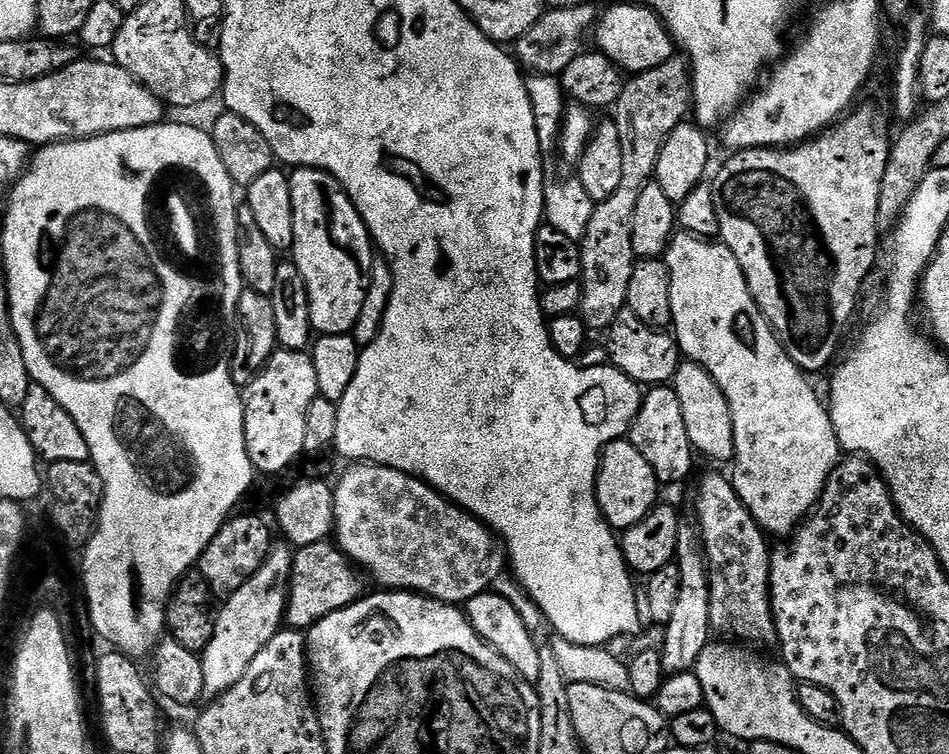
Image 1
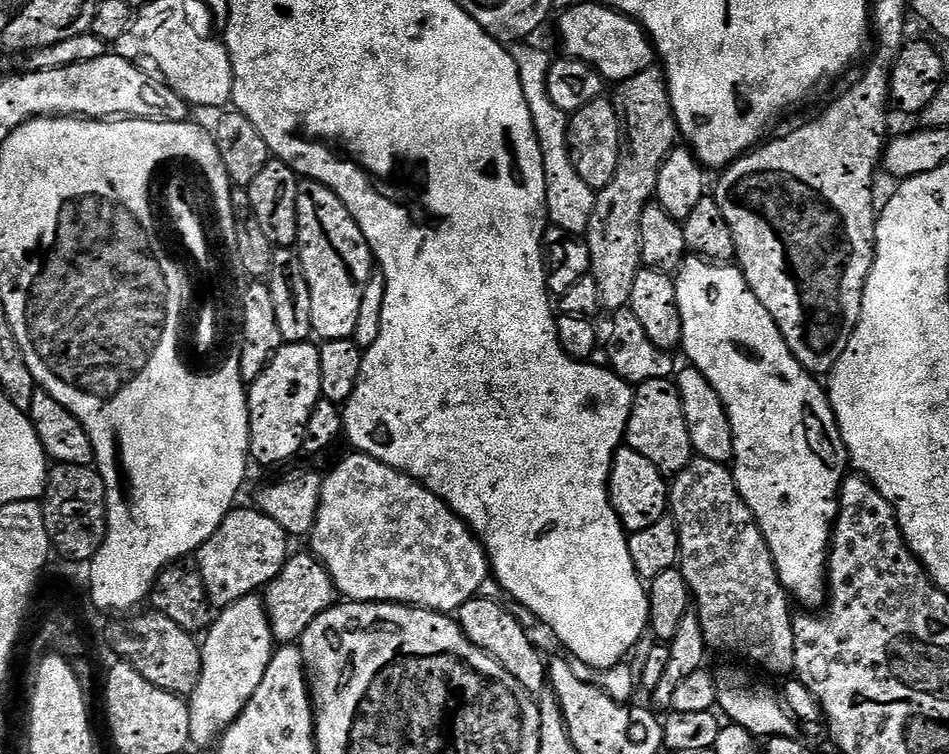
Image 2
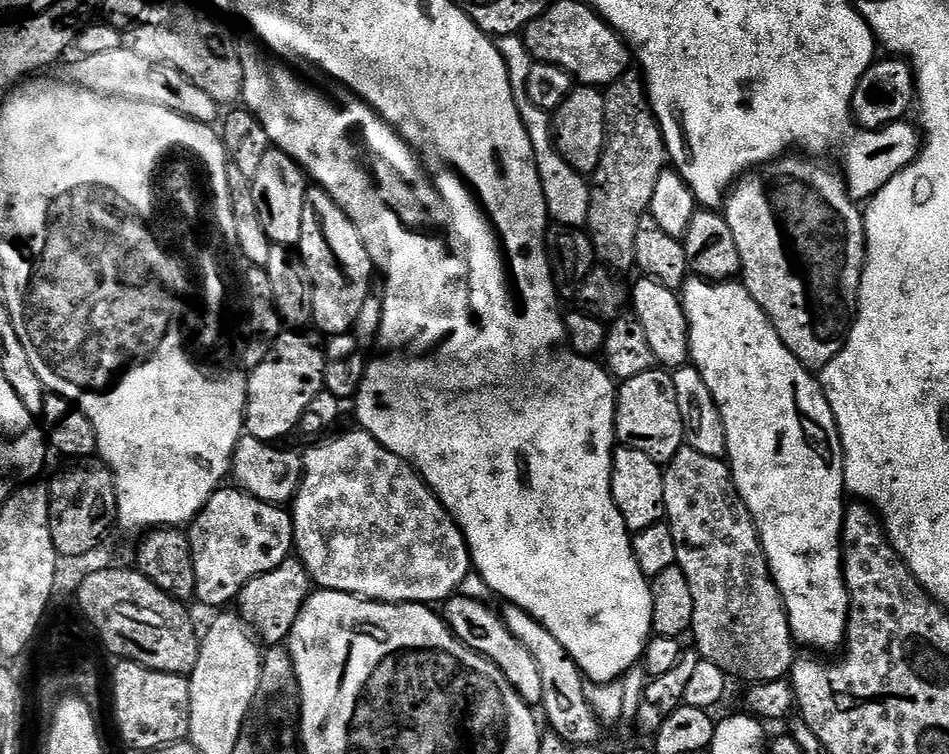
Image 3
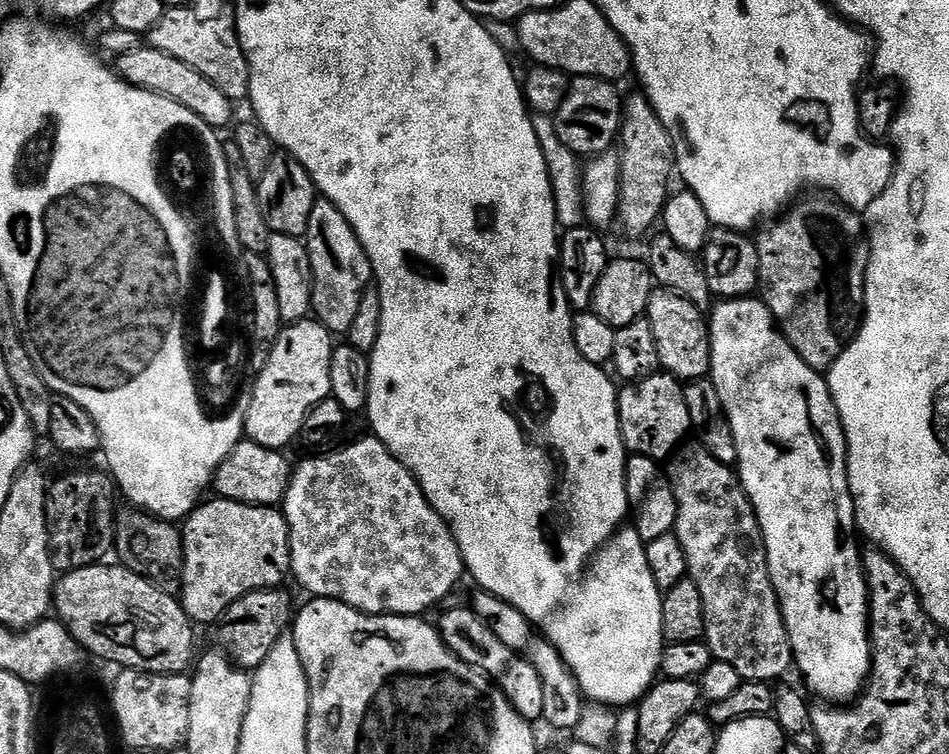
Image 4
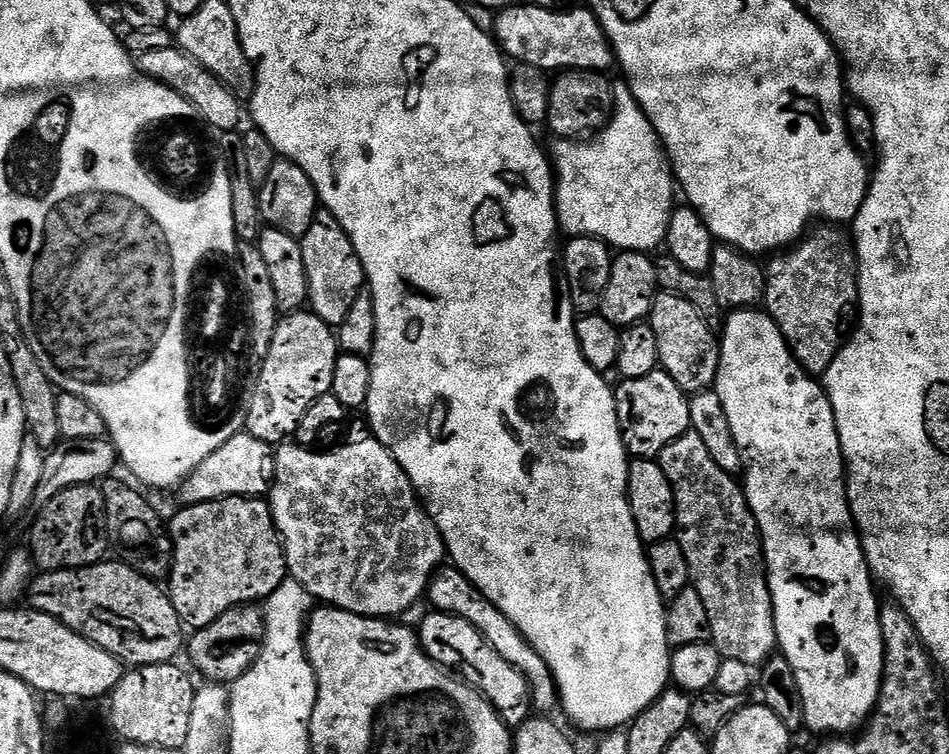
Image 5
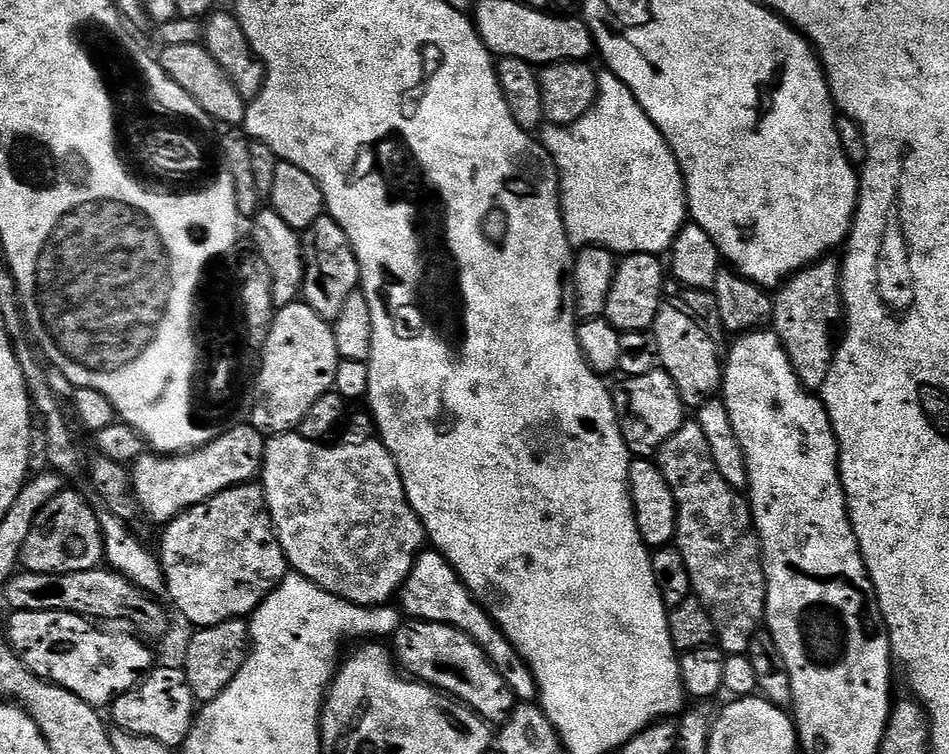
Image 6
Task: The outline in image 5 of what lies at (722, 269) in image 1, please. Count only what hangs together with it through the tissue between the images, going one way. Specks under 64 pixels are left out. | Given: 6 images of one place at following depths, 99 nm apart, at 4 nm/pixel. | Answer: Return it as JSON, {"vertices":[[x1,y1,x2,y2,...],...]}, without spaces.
{"vertices":[[732,310,727,313,722,324,720,341,720,361,714,390,718,398,722,398,722,410,726,410,726,418,730,422,730,430,734,434,734,442,744,459,742,469,742,487,748,497,748,505,754,514,756,524,760,528,760,538,764,541,764,563,768,569,768,589,772,595,774,610,774,626,779,651,794,666,794,678,798,678,798,686,802,690,802,706,806,706,804,719,807,731,828,732,824,734,852,734,863,729,868,717,876,709,880,700,880,687,884,681,884,639,880,625,881,601,876,601,876,592,872,589,874,577,868,571,868,563,864,557,864,547,860,545,860,533,852,521,852,511,848,505,848,485,844,467,844,451,838,438,838,426,834,418,834,410,830,406,830,398,824,391,819,379,805,372,804,367,794,358,788,348,784,336,776,323,764,310]]}

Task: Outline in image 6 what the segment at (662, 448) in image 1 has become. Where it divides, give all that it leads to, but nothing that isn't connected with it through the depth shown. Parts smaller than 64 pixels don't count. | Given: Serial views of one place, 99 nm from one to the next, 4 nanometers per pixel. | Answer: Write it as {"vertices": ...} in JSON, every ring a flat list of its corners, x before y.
{"vertices":[[657,370,641,376,629,376,621,379,621,384,614,388,612,400,616,404,616,417,622,430,629,453,636,458,652,458,660,451,662,445,686,423,686,409,670,374]]}

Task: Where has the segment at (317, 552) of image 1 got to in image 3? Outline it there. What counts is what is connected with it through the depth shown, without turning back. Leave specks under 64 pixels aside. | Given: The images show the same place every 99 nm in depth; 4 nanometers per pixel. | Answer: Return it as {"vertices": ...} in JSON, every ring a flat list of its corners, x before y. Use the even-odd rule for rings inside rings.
{"vertices":[[289,558,268,575,262,575,250,581,241,590,239,603,244,603,242,620,245,625,256,627,255,635,268,646,280,646,287,641,290,630,296,626,298,614,304,611,305,604,309,603,310,593,314,585,304,565,299,559],[309,591,309,592,308,592],[260,636,261,637,260,637],[264,640,265,642,264,642]]}

